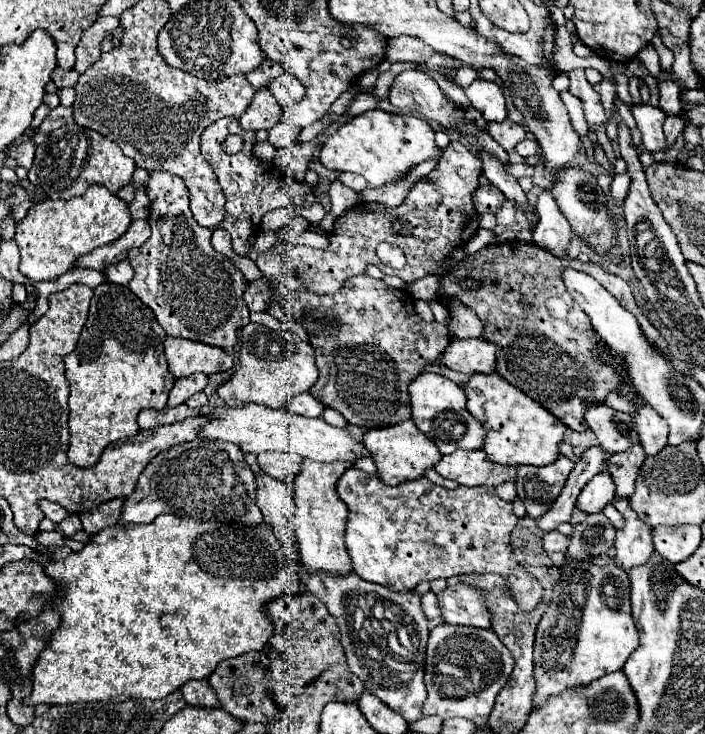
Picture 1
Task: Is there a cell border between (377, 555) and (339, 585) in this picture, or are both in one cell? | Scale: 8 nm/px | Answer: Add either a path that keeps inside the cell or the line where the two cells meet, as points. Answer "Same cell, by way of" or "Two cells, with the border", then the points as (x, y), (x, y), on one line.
Two cells, with the border (352, 571), (355, 571), (357, 576), (360, 576), (363, 580), (375, 582), (375, 584), (381, 584), (381, 586), (388, 586), (397, 592), (415, 589)

